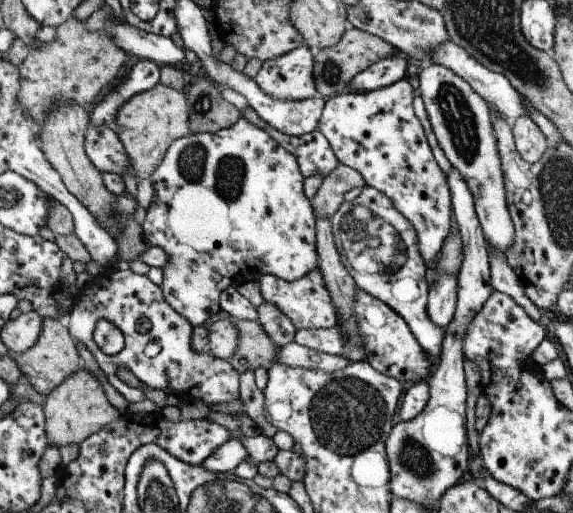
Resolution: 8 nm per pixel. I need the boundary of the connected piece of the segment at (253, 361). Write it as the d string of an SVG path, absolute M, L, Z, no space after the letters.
M230 316L228 318L238 330L239 342L237 351L227 362L240 374L265 367L274 363L277 345L271 342L262 326L256 321L244 321Z

